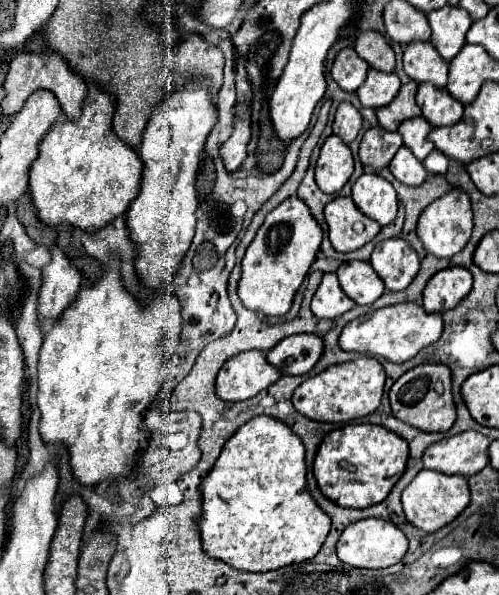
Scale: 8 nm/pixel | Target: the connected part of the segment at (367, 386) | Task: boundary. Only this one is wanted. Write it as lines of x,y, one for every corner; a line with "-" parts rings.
357,358
347,364
335,364
307,378
293,394
293,406
307,418
319,422
349,422
375,412
381,404
385,370
377,358

